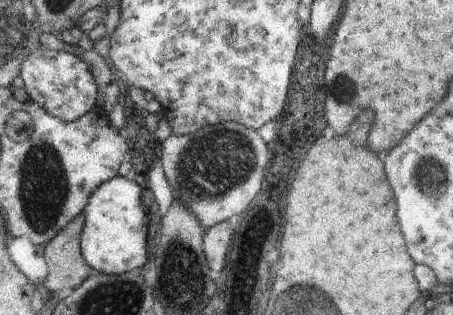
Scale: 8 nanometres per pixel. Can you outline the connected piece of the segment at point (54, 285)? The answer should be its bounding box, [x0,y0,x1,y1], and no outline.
[41,213,95,293]

